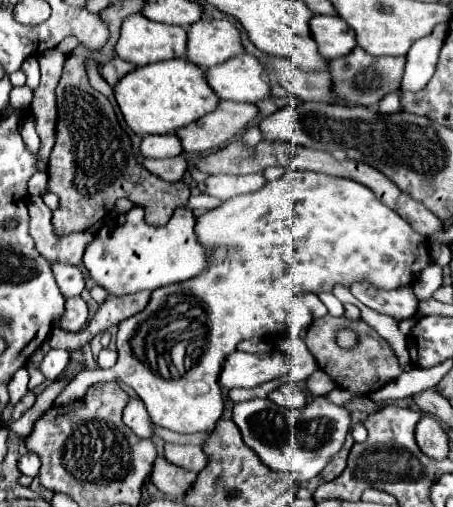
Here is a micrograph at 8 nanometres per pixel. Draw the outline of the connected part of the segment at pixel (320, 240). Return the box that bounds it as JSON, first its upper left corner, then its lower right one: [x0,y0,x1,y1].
[53,171,431,433]

